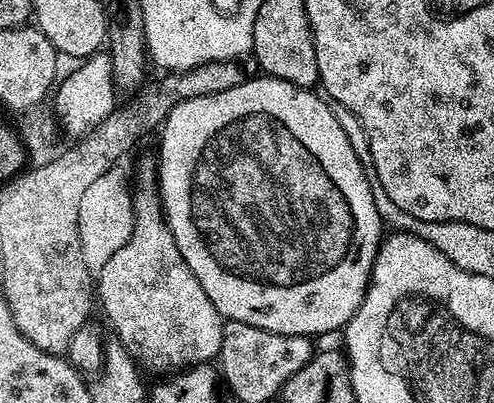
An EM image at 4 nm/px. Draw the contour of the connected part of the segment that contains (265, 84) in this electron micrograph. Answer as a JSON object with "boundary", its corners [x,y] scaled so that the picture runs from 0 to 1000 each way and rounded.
{"boundary":[[[498,194],[494,206],[476,211],[476,221],[419,241],[387,241],[344,270],[322,325],[322,462],[334,543],[354,588],[362,628],[370,628],[370,648],[387,677],[395,677],[403,707],[411,707],[411,727],[427,737],[427,757],[435,757],[449,794],[492,797],[500,806],[516,806],[524,816],[567,831],[644,836],[642,831],[658,831],[664,821],[688,824],[727,767],[739,720],[747,715],[747,690],[775,591],[775,546],[767,519],[759,519],[751,462],[737,437],[729,400],[702,333],[678,295],[668,258],[648,233],[632,236],[632,223],[599,216],[571,196],[526,194]]]}

